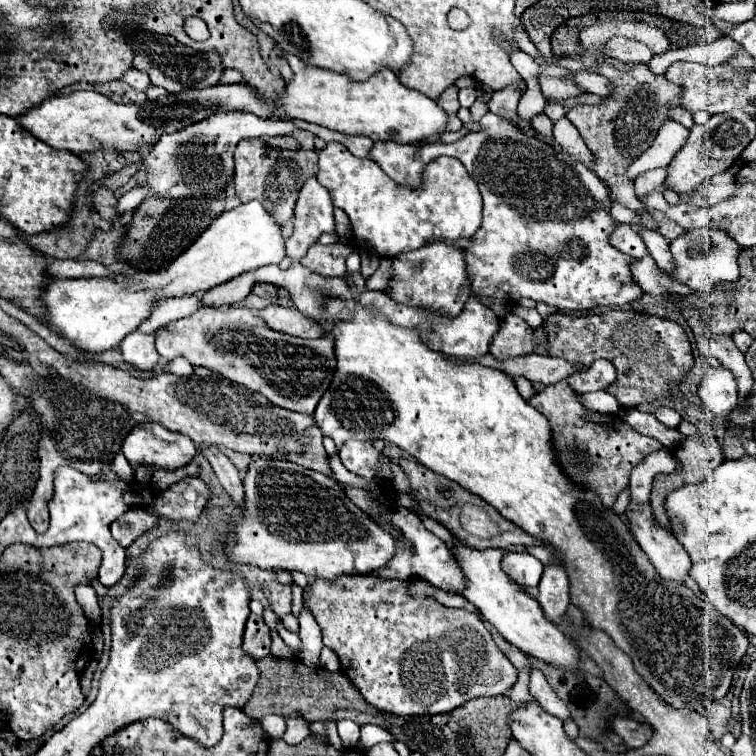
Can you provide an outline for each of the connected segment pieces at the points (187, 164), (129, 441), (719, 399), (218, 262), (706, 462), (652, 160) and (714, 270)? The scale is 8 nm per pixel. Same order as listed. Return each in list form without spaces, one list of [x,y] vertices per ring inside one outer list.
[[[219,112],[203,122],[189,124],[175,134],[163,134],[151,152],[145,156],[149,166],[147,178],[139,184],[149,184],[149,196],[161,198],[187,198],[187,196],[219,196],[227,180],[233,176],[233,152],[235,146],[245,138],[271,138],[293,134],[297,126],[285,120],[261,120],[255,114],[245,112]]]
[[[149,422],[145,426],[141,424],[131,430],[131,434],[123,442],[123,454],[127,456],[133,470],[137,466],[149,466],[149,468],[153,468],[153,472],[155,470],[175,472],[177,468],[183,468],[185,464],[189,464],[193,460],[193,456],[197,454],[197,448],[189,436],[185,436],[181,432],[171,432],[171,430],[163,428],[159,422]]]
[[[707,366],[698,395],[713,416],[725,418],[738,404],[737,382],[733,372],[725,370],[725,366]]]
[[[253,200],[217,216],[181,256],[161,270],[135,268],[133,274],[115,274],[111,278],[79,278],[53,280],[41,300],[49,310],[49,328],[65,340],[85,350],[85,356],[99,358],[105,350],[117,344],[143,324],[153,306],[163,298],[189,296],[207,292],[243,272],[257,270],[267,264],[279,264],[285,258],[283,230],[273,222],[261,202]]]
[[[709,424],[701,426],[701,430],[697,430],[695,436],[687,438],[685,444],[677,446],[675,456],[679,458],[681,468],[679,468],[677,472],[673,472],[673,474],[655,476],[655,480],[653,480],[653,492],[651,492],[653,516],[655,516],[655,520],[657,520],[663,528],[667,528],[667,530],[671,530],[671,524],[669,524],[669,518],[667,518],[667,512],[665,512],[663,504],[665,504],[665,498],[669,496],[669,492],[673,492],[673,490],[677,490],[677,488],[681,488],[681,486],[685,486],[685,484],[697,484],[697,482],[705,480],[705,478],[717,468],[717,464],[723,462],[723,452],[721,452],[721,448],[719,448],[719,444],[717,444],[717,438],[715,438],[715,432],[713,432],[713,428],[711,428]]]
[[[665,120],[653,140],[653,146],[647,152],[643,152],[641,158],[631,166],[631,176],[637,178],[645,170],[669,166],[669,162],[683,148],[687,138],[689,130],[685,126],[681,126],[675,120]]]
[[[691,230],[681,234],[681,238],[675,238],[671,242],[671,254],[675,258],[675,280],[687,284],[691,290],[699,290],[707,294],[713,290],[719,282],[735,282],[739,276],[739,264],[737,254],[741,252],[741,246],[729,238],[727,230]]]

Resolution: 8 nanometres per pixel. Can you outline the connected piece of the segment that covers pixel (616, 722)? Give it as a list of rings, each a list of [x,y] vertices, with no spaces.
[[[615,716],[611,718],[611,730],[629,746],[629,748],[641,748],[649,742],[653,736],[653,728],[649,724],[637,722],[633,718]]]

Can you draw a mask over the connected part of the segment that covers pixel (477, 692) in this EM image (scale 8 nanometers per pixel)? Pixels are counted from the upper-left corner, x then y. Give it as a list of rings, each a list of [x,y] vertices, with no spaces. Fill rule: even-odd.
[[[357,574],[335,582],[315,578],[303,592],[303,604],[323,632],[323,644],[339,656],[341,672],[359,688],[365,702],[389,714],[421,716],[451,712],[479,696],[507,694],[519,672],[497,648],[483,620],[463,608],[445,608],[433,598],[411,598],[407,586],[409,582]]]

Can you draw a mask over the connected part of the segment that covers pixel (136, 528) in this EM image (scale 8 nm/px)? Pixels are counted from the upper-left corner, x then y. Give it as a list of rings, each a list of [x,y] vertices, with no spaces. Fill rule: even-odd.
[[[133,508],[129,512],[125,512],[121,518],[117,518],[111,524],[111,532],[113,538],[121,544],[121,546],[131,546],[139,536],[143,536],[147,530],[157,528],[157,514],[153,512],[145,512],[143,508]]]

